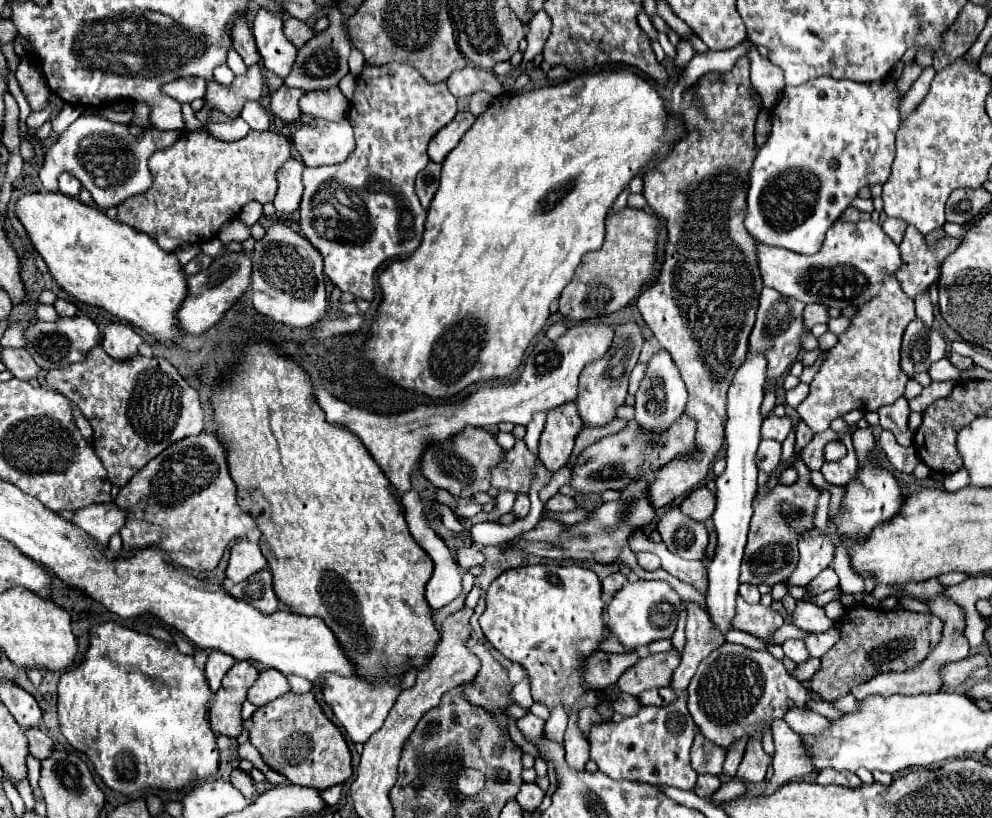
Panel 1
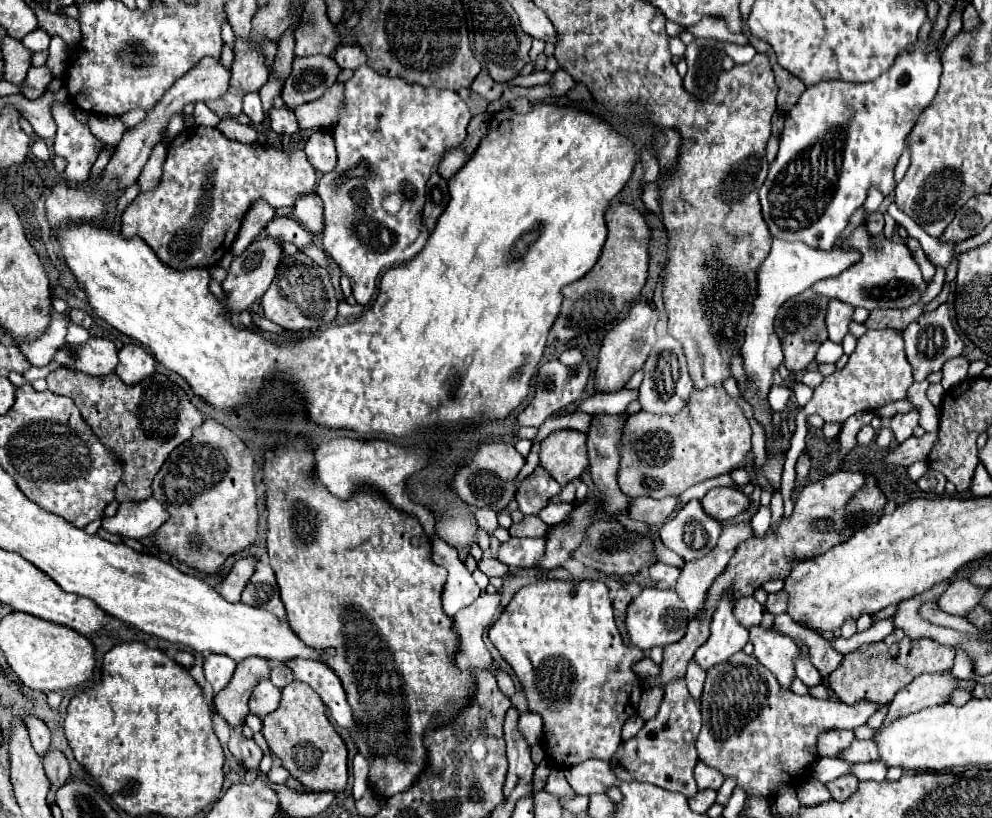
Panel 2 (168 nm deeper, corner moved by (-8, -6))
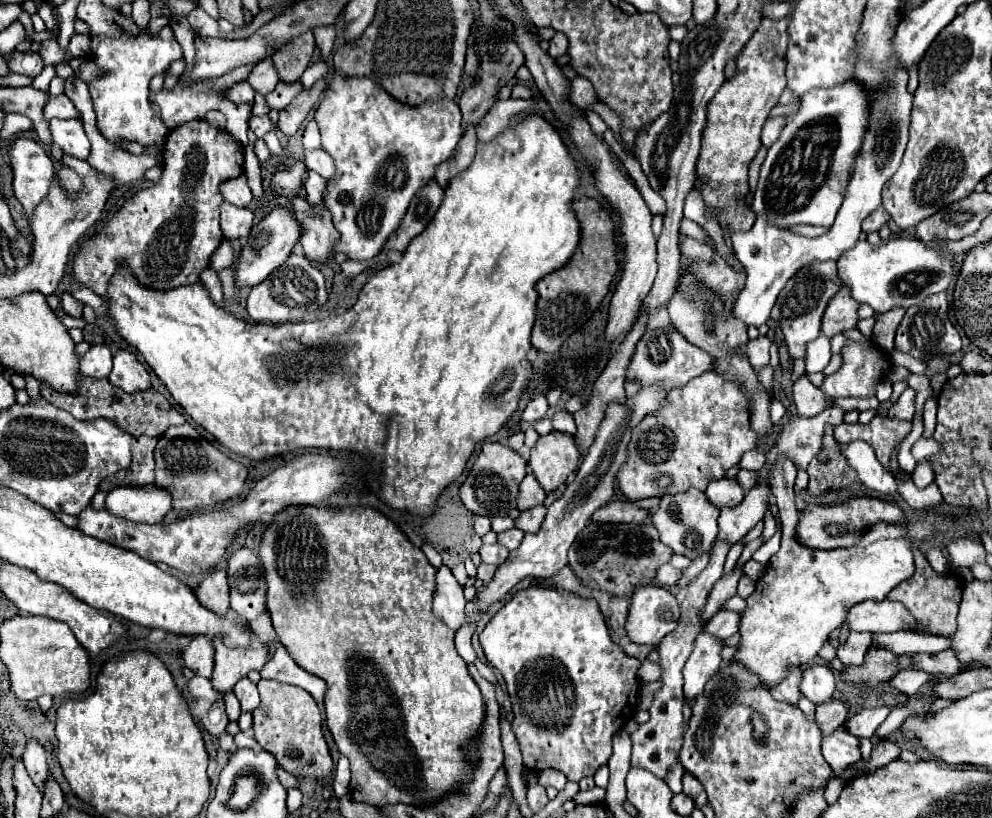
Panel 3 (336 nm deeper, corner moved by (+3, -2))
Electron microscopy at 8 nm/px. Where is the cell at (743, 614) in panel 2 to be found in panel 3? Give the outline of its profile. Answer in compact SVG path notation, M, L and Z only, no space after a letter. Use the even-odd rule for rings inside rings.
M721 609L717 615L713 615L713 619L709 619L705 631L713 631L713 635L721 635L721 639L727 639L739 631L739 625L741 625L741 613Z

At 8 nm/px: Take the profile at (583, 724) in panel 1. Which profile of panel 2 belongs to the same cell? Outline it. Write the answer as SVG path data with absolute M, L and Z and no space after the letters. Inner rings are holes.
M552 579L522 587L502 611L500 619L490 627L490 641L520 679L528 711L542 717L546 729L542 747L556 769L570 769L586 759L612 759L622 743L620 729L624 721L638 713L642 687L632 665L638 663L644 653L630 653L630 647L624 645L614 623L608 587L602 581Z

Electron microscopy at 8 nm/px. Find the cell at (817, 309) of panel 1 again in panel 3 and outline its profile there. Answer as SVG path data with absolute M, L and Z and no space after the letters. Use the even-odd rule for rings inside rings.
M839 289L837 295L829 301L825 315L823 315L823 325L821 325L821 333L825 337L833 337L845 329L853 329L857 323L857 303L853 303L853 297L849 295L849 291Z

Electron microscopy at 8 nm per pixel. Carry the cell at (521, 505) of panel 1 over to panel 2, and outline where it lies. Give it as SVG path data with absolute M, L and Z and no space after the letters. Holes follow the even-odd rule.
M530 515L522 523L514 523L510 527L512 537L544 537L546 531L548 531L548 525L540 521L536 515Z

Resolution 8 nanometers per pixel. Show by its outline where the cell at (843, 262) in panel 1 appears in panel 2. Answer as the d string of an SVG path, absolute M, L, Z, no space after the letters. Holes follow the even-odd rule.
M860 225L854 229L854 233L844 241L848 247L856 247L862 253L860 263L852 265L850 269L842 271L838 277L828 277L812 285L816 293L822 293L830 299L840 299L844 303L850 303L852 307L864 307L864 309L906 309L920 301L922 293L928 287L928 281L924 281L920 267L906 247L906 243L896 241L882 241L876 245L870 245L870 233L866 225Z

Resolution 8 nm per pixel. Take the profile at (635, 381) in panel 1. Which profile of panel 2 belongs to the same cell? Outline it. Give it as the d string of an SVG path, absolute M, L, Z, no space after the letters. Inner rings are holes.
M620 389L620 391L614 391L614 393L596 393L588 399L582 401L580 405L580 411L584 413L622 413L626 411L628 403L638 399L638 391L628 391L628 389Z

